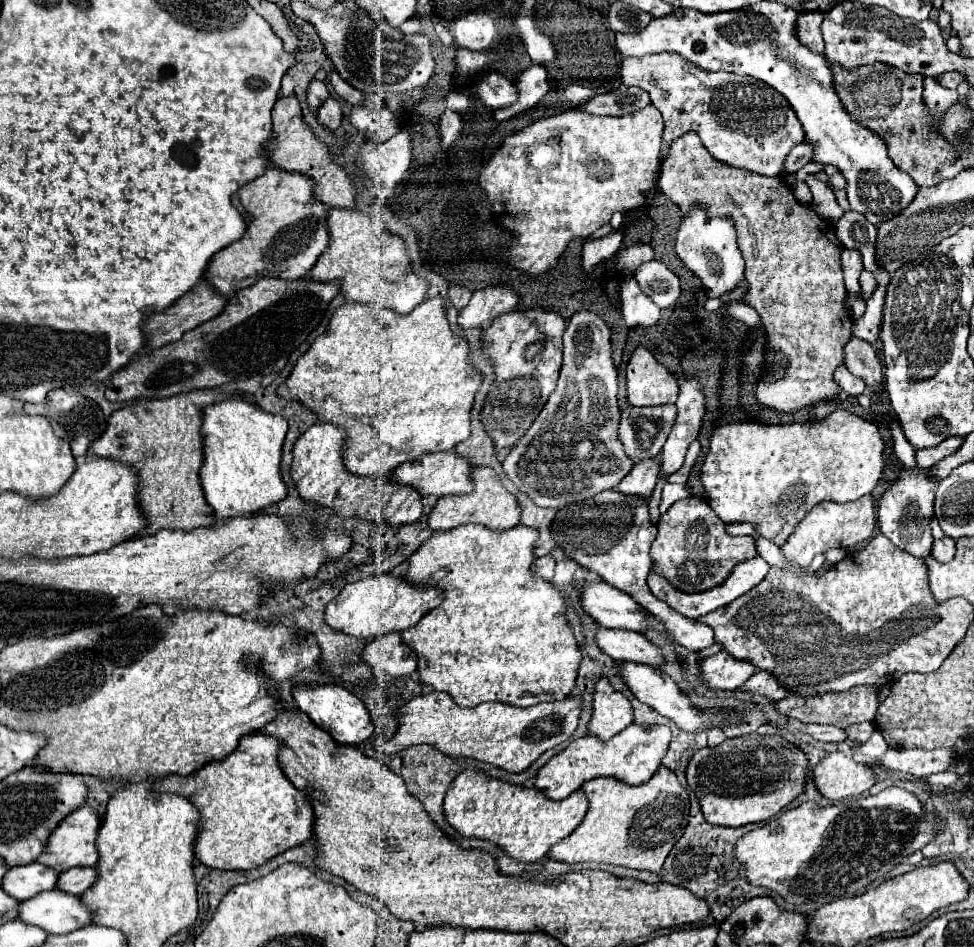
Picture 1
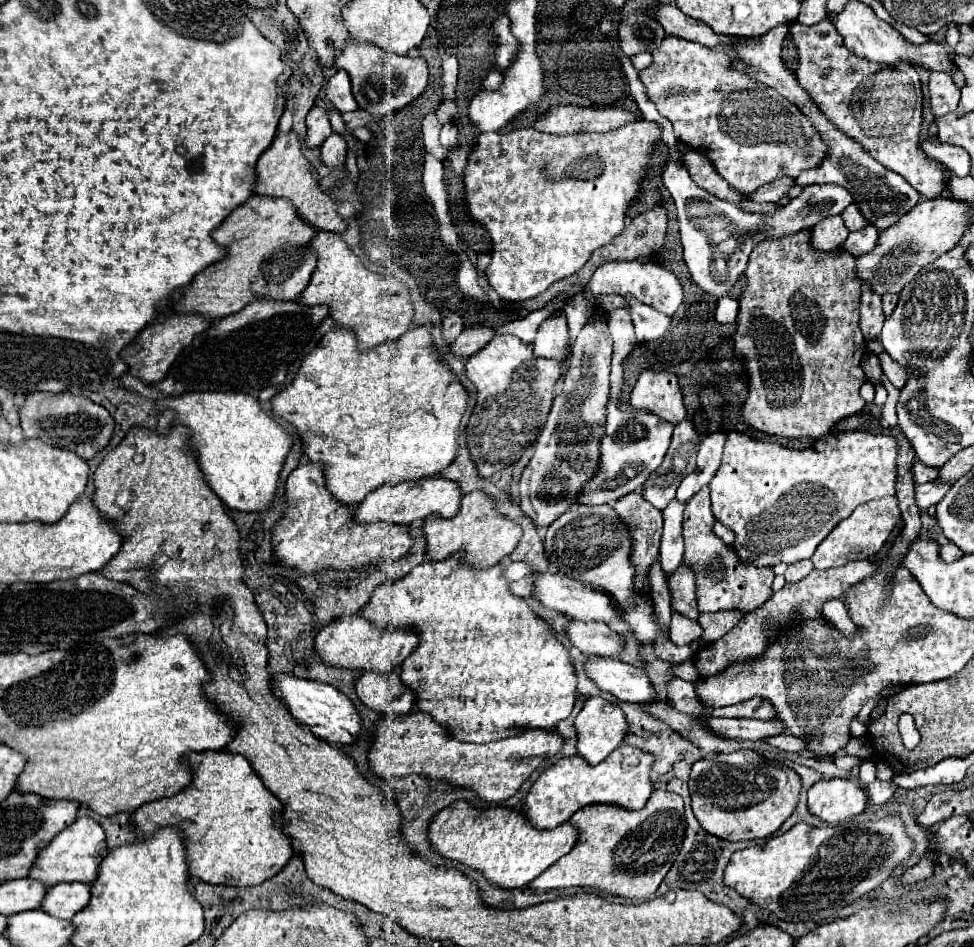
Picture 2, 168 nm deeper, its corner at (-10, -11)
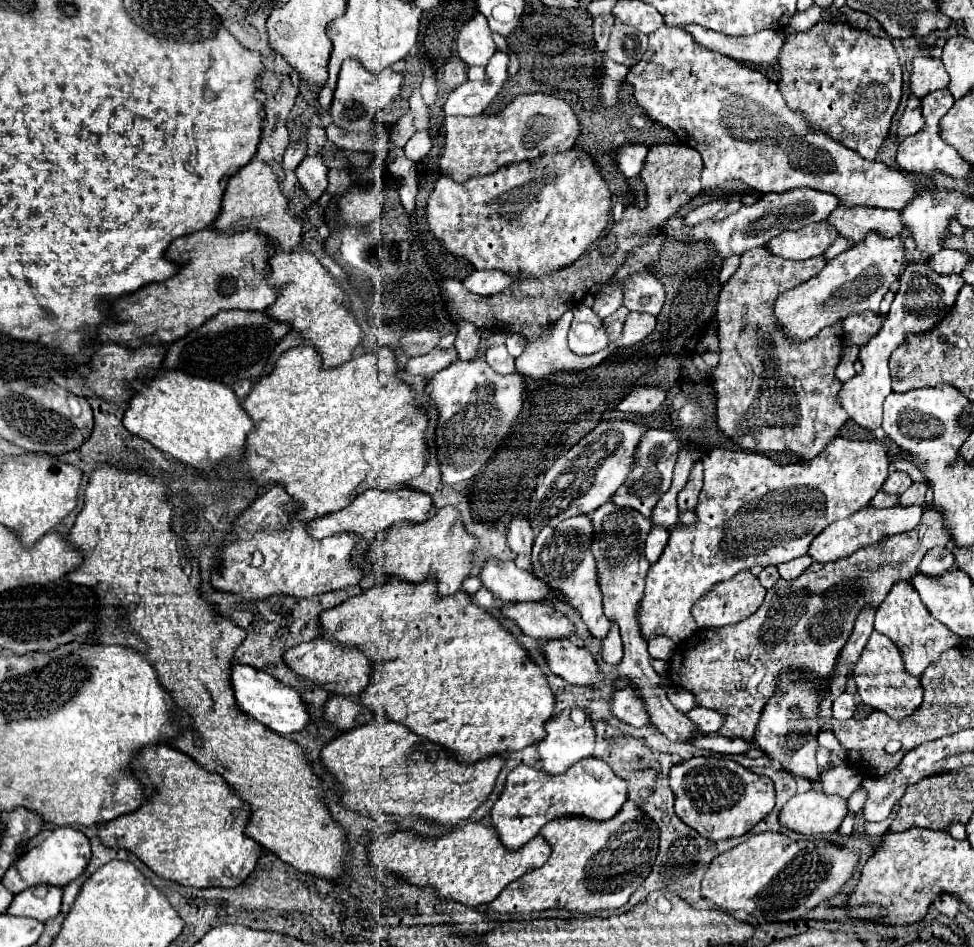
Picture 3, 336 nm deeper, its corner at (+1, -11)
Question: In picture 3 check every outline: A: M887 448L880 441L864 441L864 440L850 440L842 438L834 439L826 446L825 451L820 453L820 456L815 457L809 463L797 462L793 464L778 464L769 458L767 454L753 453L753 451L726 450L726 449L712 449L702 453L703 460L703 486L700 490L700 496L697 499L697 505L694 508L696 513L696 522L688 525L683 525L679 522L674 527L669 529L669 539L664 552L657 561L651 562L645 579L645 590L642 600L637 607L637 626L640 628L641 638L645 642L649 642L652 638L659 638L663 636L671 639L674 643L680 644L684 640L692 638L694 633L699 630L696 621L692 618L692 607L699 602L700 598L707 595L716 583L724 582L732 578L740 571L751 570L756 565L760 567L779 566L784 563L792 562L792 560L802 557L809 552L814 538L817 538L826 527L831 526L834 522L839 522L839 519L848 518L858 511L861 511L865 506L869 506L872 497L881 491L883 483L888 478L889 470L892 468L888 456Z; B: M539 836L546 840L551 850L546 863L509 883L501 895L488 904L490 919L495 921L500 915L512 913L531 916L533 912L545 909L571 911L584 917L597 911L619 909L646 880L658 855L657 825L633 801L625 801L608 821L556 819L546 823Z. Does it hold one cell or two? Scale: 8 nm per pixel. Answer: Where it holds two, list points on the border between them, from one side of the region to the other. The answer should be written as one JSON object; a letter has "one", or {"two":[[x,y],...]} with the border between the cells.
{"A":"one","B":"one"}

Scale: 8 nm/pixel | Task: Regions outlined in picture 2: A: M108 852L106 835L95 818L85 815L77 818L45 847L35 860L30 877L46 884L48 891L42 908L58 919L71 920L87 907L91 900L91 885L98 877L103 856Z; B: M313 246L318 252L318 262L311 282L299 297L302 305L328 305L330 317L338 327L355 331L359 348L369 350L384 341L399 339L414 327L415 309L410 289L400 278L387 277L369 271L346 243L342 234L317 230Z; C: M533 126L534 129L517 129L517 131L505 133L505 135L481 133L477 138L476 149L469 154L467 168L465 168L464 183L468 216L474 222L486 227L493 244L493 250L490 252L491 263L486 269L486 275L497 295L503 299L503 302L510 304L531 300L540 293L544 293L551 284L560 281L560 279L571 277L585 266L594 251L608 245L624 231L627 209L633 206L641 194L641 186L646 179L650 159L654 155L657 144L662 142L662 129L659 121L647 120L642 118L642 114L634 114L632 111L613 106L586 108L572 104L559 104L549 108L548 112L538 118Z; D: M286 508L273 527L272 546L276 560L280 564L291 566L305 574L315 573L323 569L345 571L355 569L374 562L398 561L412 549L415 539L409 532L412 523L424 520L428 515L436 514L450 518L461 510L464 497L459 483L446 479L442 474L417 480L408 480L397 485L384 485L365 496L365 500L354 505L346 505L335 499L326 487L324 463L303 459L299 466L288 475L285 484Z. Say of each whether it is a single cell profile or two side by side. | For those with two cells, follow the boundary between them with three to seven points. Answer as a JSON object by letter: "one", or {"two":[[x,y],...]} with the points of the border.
{"A":{"two":[[90,886],[84,882],[66,881],[54,884],[48,888]]},"B":"one","C":{"two":[[642,118],[604,132],[582,130],[554,134],[534,129]]},"D":{"two":[[356,506],[354,518],[357,521],[374,522],[377,520],[387,520],[409,526]]}}

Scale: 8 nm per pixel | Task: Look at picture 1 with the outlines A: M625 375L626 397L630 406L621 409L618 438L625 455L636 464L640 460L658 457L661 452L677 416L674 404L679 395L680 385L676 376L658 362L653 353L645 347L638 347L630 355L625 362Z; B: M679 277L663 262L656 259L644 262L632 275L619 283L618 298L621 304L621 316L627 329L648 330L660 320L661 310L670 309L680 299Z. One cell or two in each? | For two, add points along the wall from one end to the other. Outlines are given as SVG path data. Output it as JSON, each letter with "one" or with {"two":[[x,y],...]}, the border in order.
{"A":{"two":[[673,405],[651,405],[630,406]]},"B":{"two":[[631,275],[641,290],[660,310]]}}

